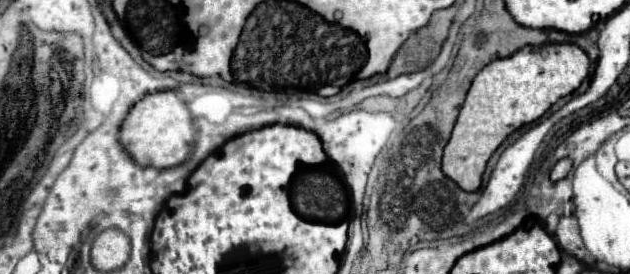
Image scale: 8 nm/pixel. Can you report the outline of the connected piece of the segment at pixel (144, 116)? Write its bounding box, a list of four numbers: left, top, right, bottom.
[120,90,194,170]

